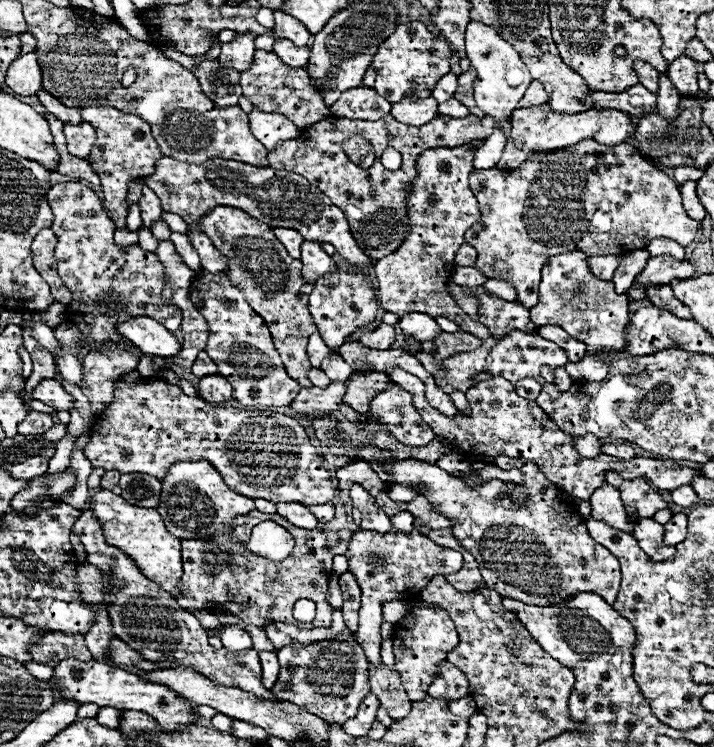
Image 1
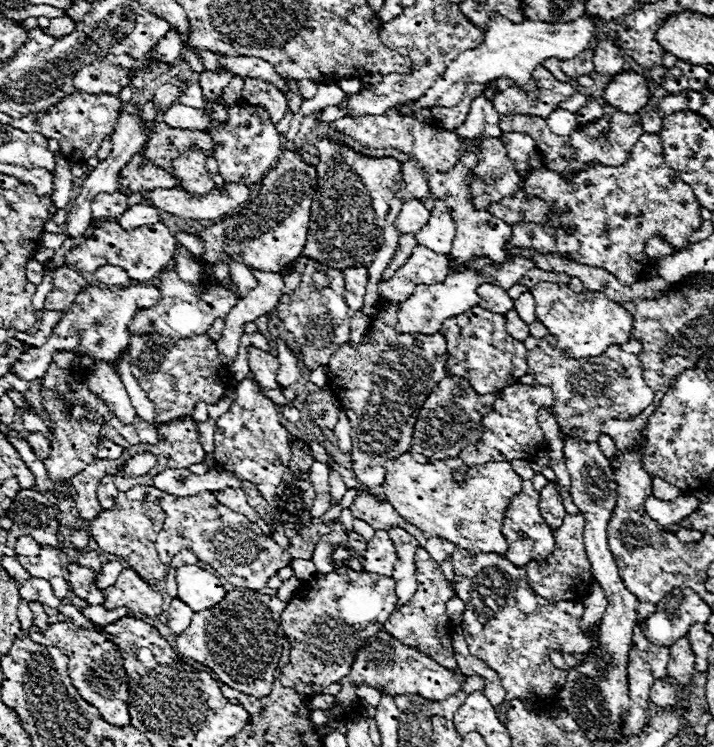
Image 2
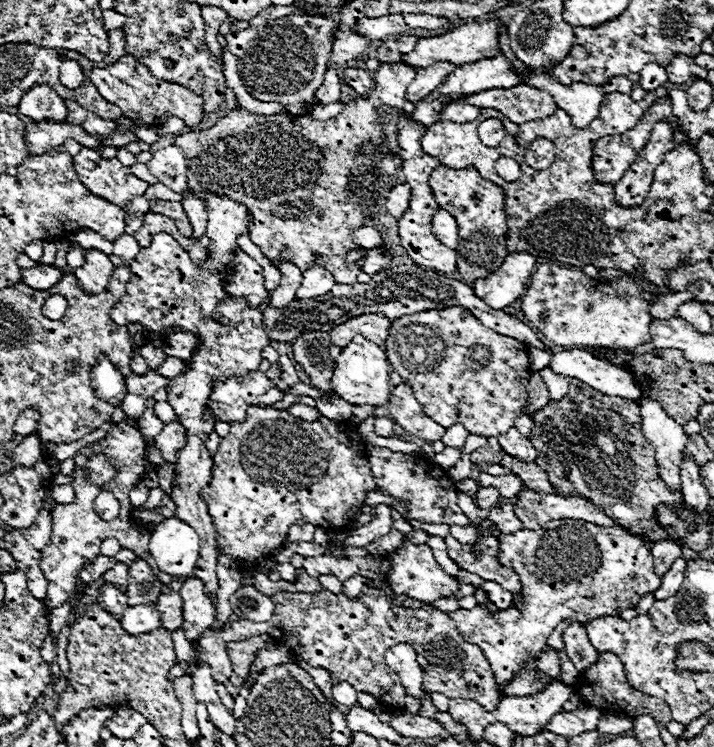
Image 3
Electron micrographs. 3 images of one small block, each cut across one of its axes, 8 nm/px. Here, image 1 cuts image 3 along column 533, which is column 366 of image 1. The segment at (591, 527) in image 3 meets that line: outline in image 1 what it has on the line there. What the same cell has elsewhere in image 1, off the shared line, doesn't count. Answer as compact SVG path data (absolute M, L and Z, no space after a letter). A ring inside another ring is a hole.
M390 530L386 536L378 536L378 532L354 532L350 540L350 548L346 550L348 570L354 572L360 588L362 588L362 608L360 608L360 626L354 632L356 642L364 648L368 662L378 666L380 658L380 624L382 624L382 606L390 600L414 600L426 580L436 574L454 574L462 568L462 554L450 548L442 548L432 542L428 536L418 530L400 532Z

